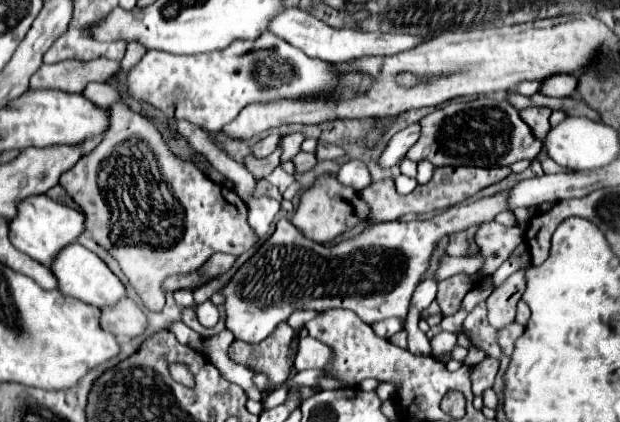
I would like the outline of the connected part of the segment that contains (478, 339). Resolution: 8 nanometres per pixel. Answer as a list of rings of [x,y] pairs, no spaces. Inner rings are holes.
[[[485,302],[478,304],[466,317],[462,324],[463,329],[469,333],[471,343],[483,349],[487,357],[493,357],[500,362],[492,389],[500,399],[503,398],[503,376],[508,368],[510,357],[503,354],[496,343],[497,329],[490,326],[487,320],[487,306]]]

